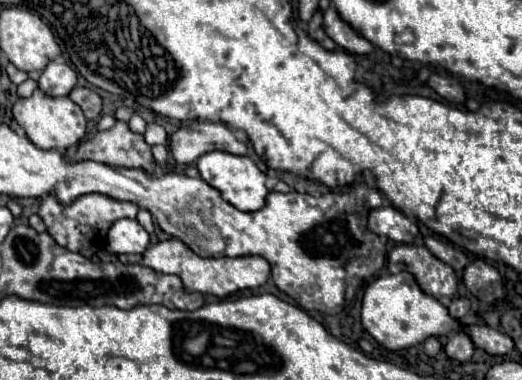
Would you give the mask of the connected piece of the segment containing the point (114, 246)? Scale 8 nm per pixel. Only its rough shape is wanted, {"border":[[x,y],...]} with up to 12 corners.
{"border":[[122,218],[108,232],[114,254],[142,254],[150,236],[138,220]]}

